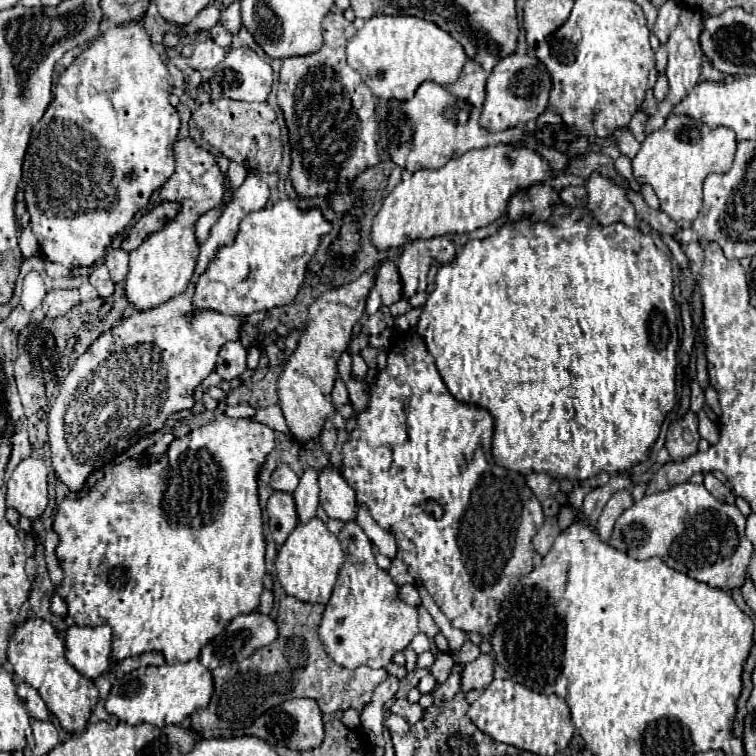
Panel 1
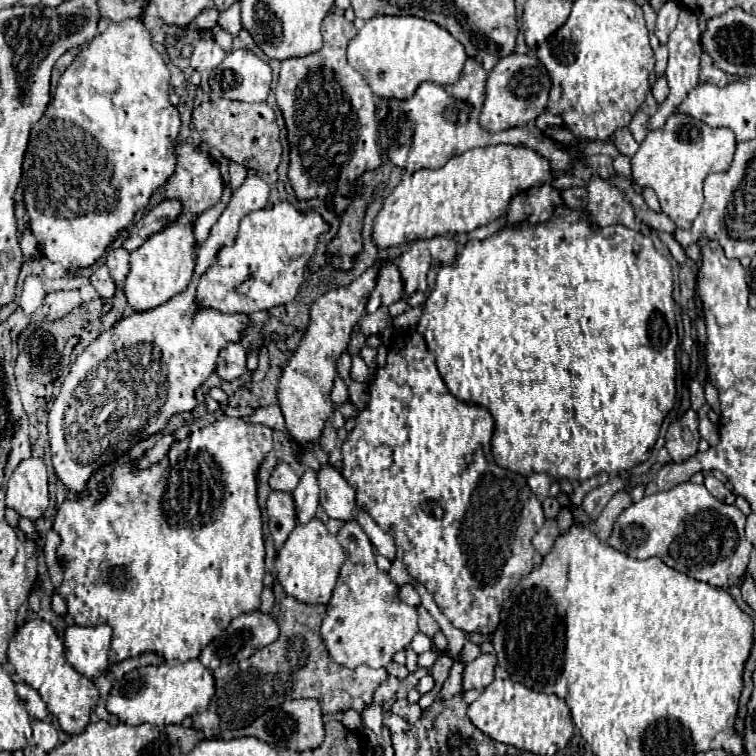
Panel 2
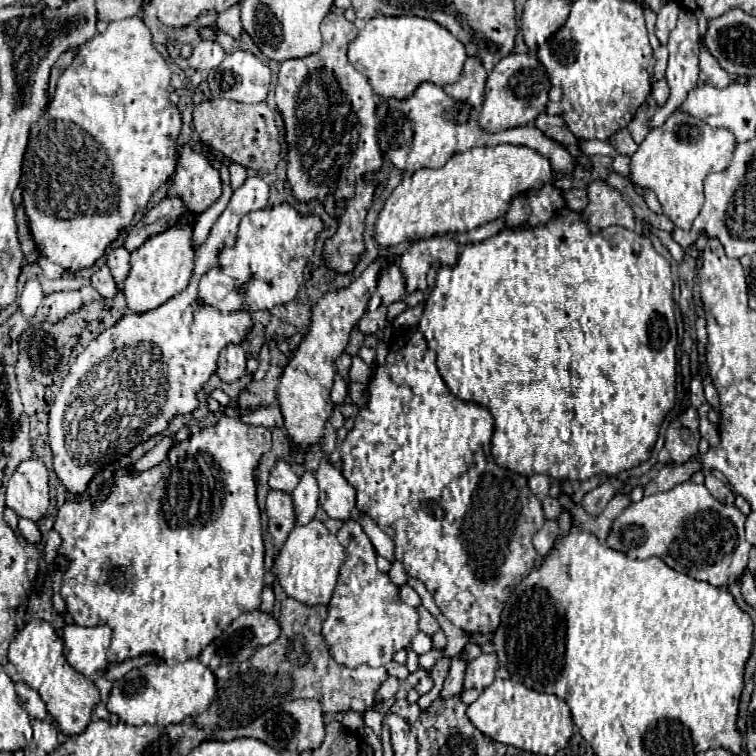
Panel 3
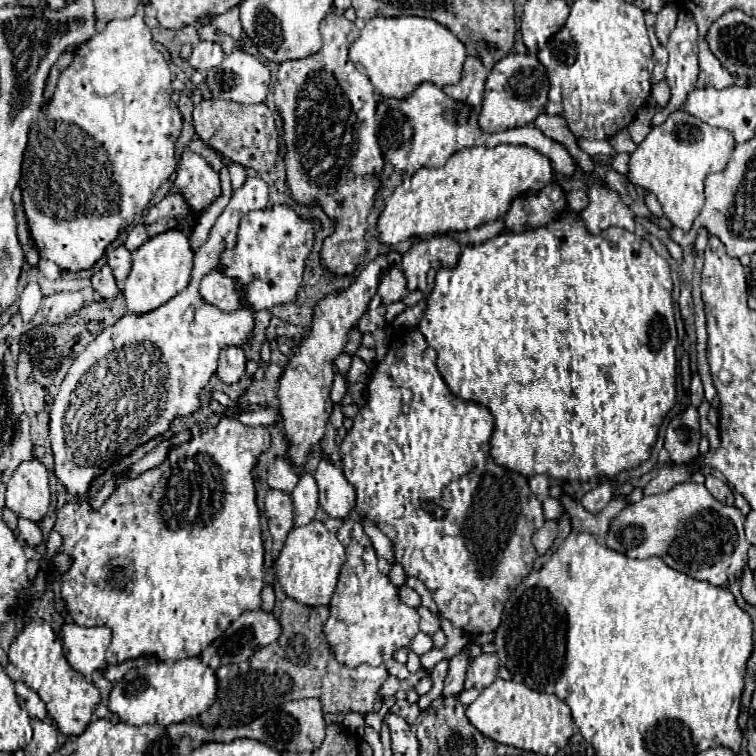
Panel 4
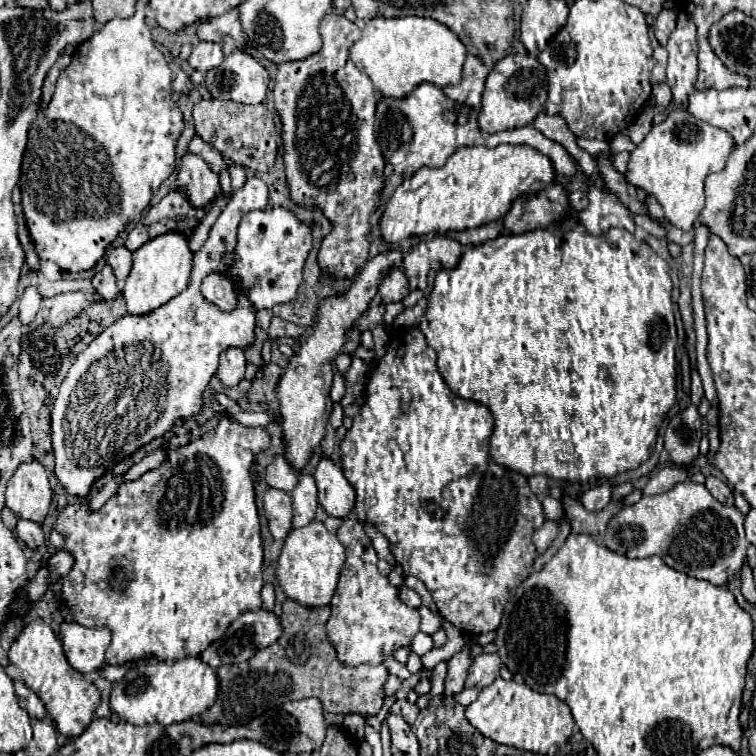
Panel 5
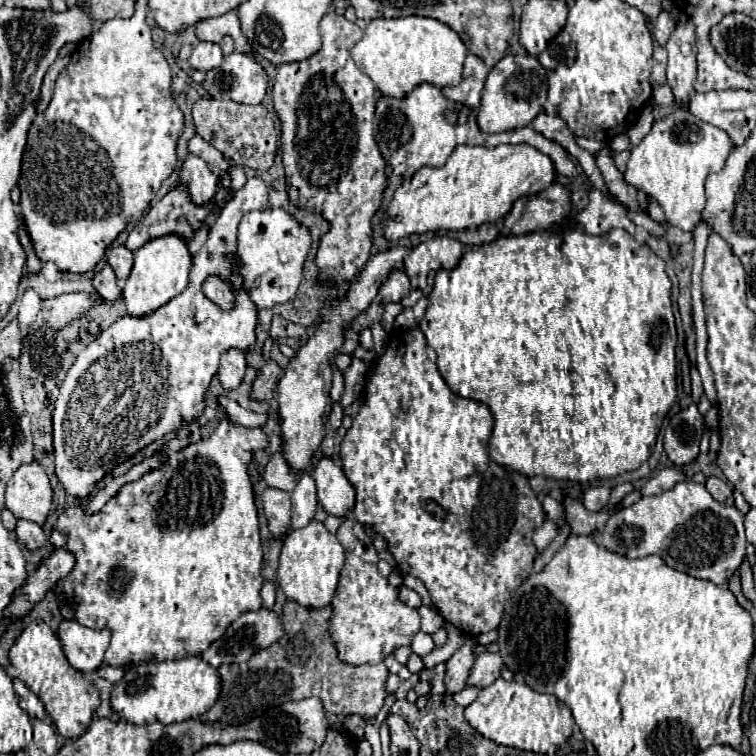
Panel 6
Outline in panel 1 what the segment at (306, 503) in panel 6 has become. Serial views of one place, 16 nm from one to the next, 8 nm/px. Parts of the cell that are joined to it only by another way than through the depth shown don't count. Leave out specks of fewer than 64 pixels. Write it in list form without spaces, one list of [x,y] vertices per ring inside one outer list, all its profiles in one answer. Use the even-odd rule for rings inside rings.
[[[306,468],[298,488],[294,490],[294,502],[296,502],[296,512],[300,524],[306,524],[308,520],[314,518],[316,508],[318,508],[318,470]]]

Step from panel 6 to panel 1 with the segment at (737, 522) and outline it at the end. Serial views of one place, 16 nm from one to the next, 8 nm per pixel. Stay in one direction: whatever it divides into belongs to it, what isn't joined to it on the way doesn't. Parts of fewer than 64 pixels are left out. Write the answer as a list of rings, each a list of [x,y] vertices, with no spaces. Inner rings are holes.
[[[684,482],[666,492],[644,496],[632,504],[614,524],[608,544],[632,558],[662,558],[670,568],[706,582],[714,588],[740,588],[748,574],[748,562],[754,546],[744,534],[746,518],[736,506],[716,500],[704,484]]]

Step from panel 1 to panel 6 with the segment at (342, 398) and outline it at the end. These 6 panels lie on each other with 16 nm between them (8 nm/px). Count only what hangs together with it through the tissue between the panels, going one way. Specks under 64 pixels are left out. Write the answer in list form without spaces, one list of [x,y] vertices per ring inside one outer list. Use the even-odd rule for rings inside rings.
[[[332,362],[332,388],[330,388],[330,398],[334,402],[338,402],[344,394],[344,378],[342,378],[342,372],[338,370],[338,366]]]

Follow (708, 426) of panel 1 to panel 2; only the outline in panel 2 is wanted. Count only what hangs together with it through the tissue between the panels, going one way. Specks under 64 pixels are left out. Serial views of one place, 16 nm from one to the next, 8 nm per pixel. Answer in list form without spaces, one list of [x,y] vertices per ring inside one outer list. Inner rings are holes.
[[[704,404],[700,410],[698,410],[698,416],[700,416],[700,436],[708,440],[710,446],[716,446],[718,444],[718,426],[714,426],[710,420],[708,420],[708,410],[710,406]]]

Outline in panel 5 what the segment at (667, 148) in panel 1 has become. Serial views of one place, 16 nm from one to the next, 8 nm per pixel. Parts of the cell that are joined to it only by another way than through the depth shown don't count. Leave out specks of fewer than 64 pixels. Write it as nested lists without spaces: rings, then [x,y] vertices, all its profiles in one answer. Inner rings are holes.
[[[676,108],[666,116],[664,122],[654,124],[648,136],[634,148],[624,176],[628,184],[642,188],[660,202],[666,220],[672,226],[688,232],[694,228],[704,208],[706,176],[724,168],[732,148],[734,142],[728,132],[694,118],[684,108]]]

